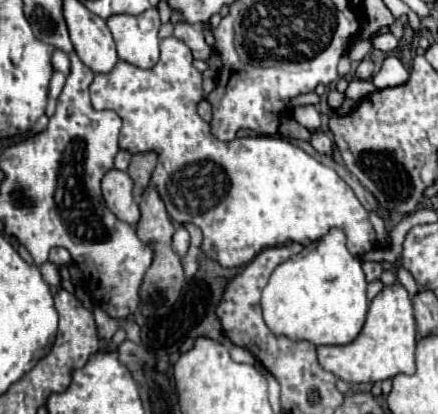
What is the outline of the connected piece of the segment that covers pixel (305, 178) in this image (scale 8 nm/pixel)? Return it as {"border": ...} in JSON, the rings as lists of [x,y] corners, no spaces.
{"border":[[[168,37],[168,39],[162,39],[160,41],[160,59],[158,63],[152,67],[152,69],[138,69],[126,61],[118,61],[116,67],[110,71],[110,73],[96,73],[94,75],[94,81],[90,85],[90,97],[92,97],[92,105],[96,109],[112,109],[120,115],[122,119],[122,131],[120,131],[120,147],[122,149],[128,149],[130,153],[144,153],[144,151],[156,151],[158,153],[158,165],[152,173],[152,185],[158,189],[158,195],[162,197],[164,205],[166,205],[166,211],[168,215],[178,221],[178,223],[192,223],[196,227],[200,227],[202,231],[202,253],[220,263],[222,267],[240,267],[240,265],[246,265],[248,261],[252,261],[256,257],[256,253],[260,253],[264,247],[276,247],[276,245],[284,245],[288,241],[296,241],[300,245],[310,245],[312,241],[320,239],[324,233],[328,233],[328,229],[332,227],[338,227],[344,231],[346,239],[348,239],[348,251],[356,257],[362,257],[364,253],[372,251],[376,247],[376,231],[368,219],[368,211],[362,207],[362,203],[356,199],[354,191],[336,175],[334,169],[318,163],[314,157],[310,157],[308,153],[304,153],[302,149],[298,149],[296,145],[280,139],[280,137],[242,137],[242,139],[232,139],[228,143],[224,141],[218,141],[212,133],[210,133],[210,127],[208,123],[204,123],[198,115],[198,103],[204,99],[204,91],[202,91],[202,75],[198,69],[194,69],[192,65],[192,53],[190,49],[180,41],[180,39],[174,39],[174,37]]]}

